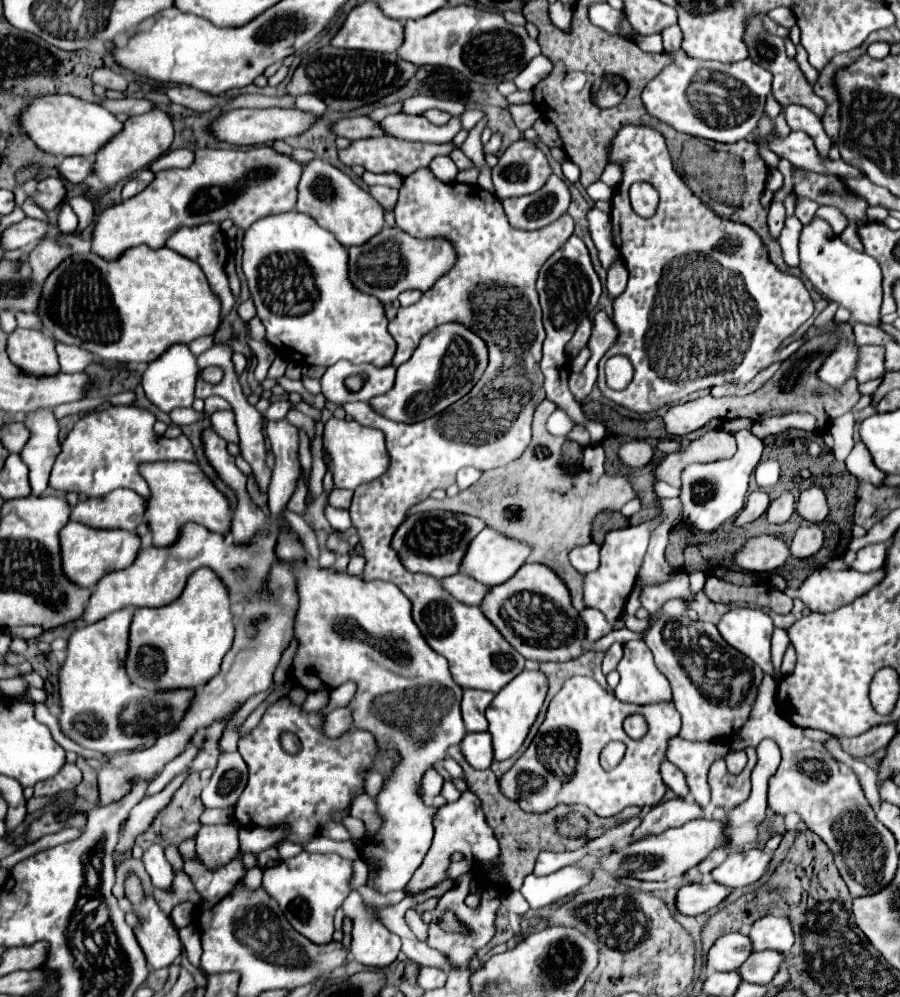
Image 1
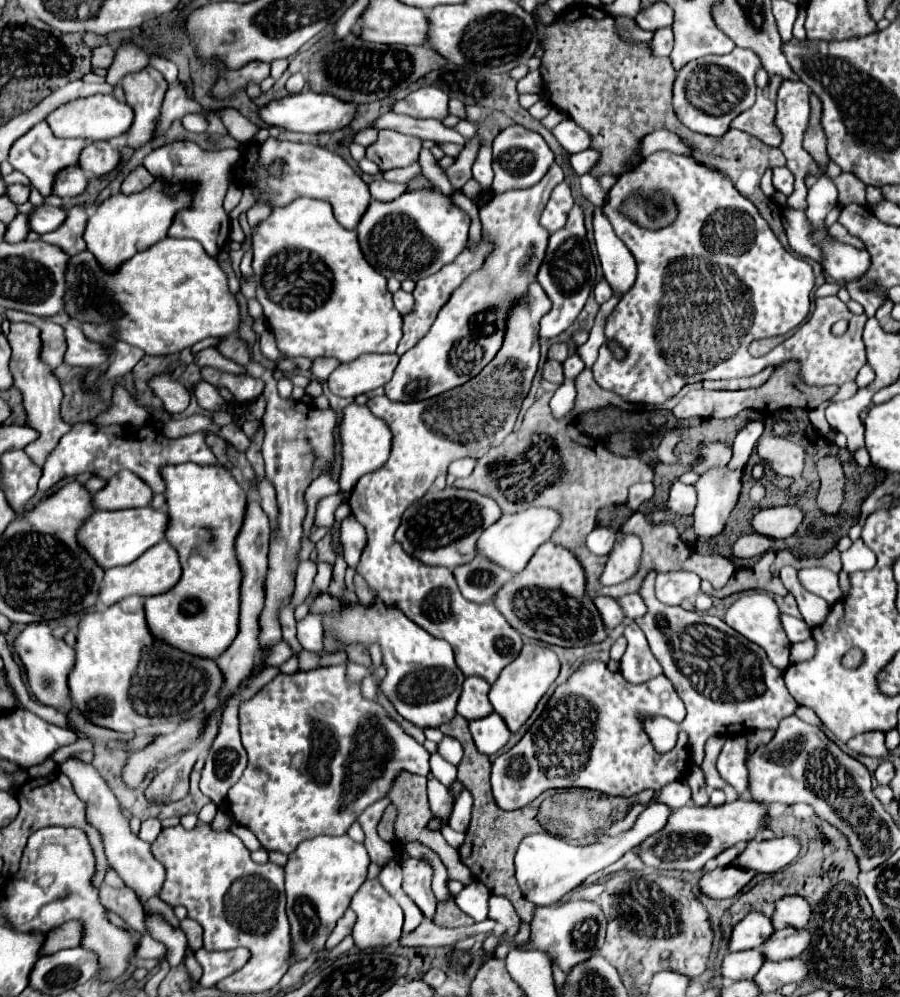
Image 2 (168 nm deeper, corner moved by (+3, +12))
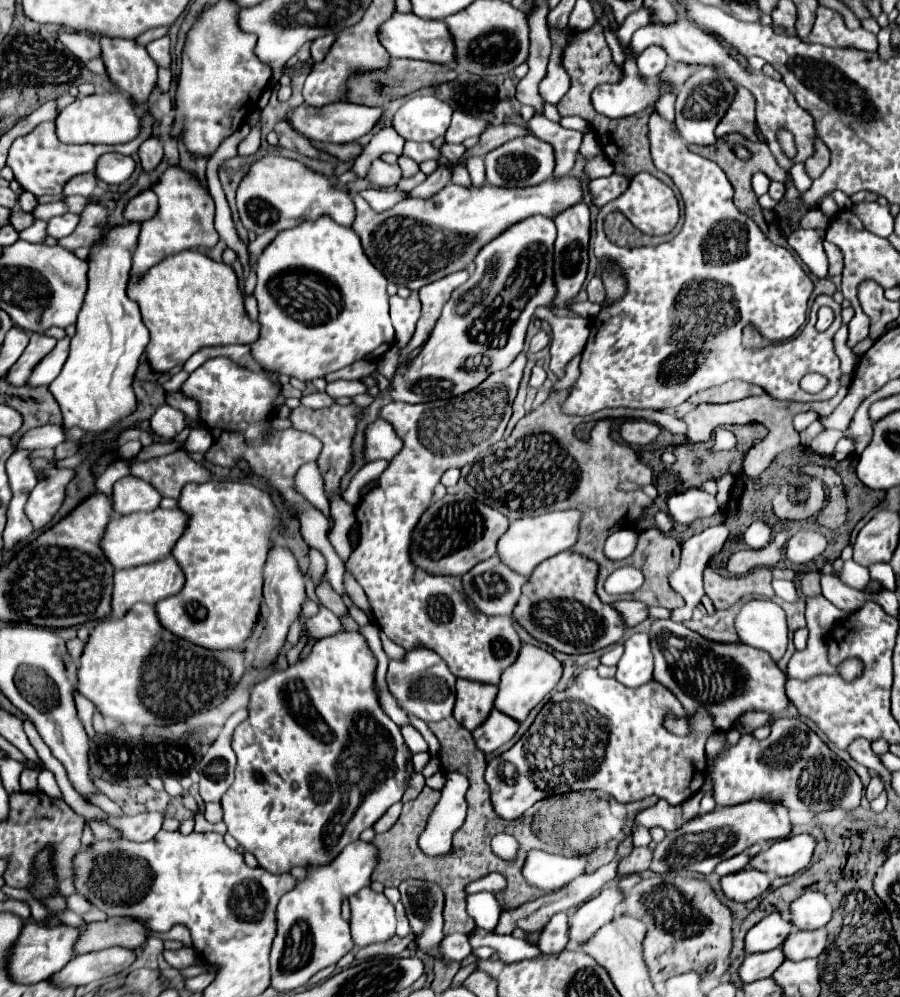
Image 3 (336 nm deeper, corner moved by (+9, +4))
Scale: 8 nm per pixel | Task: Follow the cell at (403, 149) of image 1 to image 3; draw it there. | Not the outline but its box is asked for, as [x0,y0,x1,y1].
[365,158,401,188]

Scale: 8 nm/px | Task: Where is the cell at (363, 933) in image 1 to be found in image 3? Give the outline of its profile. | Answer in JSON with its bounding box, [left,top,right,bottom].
[349,886,395,948]

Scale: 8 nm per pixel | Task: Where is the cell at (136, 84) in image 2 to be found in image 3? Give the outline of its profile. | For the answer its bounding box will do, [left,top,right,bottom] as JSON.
[101,38,157,106]

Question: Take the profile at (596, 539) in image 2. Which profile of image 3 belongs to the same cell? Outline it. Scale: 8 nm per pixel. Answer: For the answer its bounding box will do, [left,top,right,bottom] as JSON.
[603,528,637,560]

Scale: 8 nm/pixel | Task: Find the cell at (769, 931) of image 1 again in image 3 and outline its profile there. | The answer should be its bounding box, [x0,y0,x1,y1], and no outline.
[789,892,833,930]

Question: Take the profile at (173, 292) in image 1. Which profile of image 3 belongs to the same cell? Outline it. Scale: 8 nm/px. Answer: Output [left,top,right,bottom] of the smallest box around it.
[127,250,259,372]

